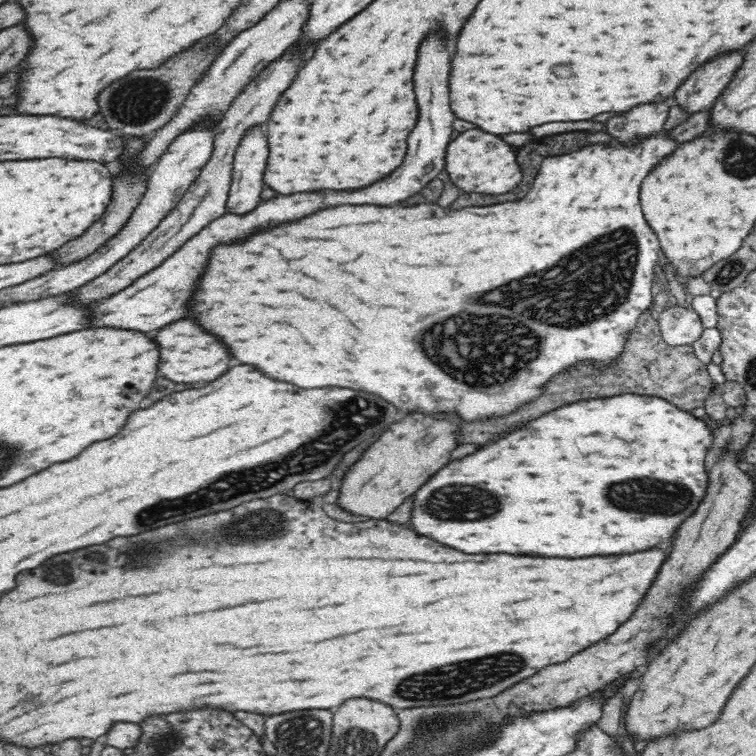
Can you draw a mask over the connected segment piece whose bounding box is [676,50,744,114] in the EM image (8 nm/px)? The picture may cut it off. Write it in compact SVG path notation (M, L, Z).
M744 50L712 58L676 90L676 102L690 114L712 107L742 62Z

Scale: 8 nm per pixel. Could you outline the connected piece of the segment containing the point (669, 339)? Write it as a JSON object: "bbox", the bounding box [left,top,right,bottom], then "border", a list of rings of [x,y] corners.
{"bbox":[658,302,705,348],"border":[[[671,302],[667,309],[658,314],[659,329],[664,342],[674,348],[691,345],[705,329],[698,313]]]}

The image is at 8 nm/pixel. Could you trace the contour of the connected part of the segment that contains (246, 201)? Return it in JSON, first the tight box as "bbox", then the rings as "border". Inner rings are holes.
{"bbox":[226,126,268,214],"border":[[[260,126],[246,130],[235,150],[233,177],[226,200],[226,210],[230,214],[250,212],[260,204],[260,192],[264,188],[264,166],[268,158],[268,140]]]}

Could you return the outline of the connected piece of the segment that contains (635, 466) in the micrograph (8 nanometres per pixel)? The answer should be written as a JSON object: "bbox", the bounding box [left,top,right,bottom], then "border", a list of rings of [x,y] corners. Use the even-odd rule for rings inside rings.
{"bbox":[410,393,712,558],"border":[[[628,393],[612,396],[612,398],[592,398],[586,402],[572,402],[568,406],[560,406],[520,430],[514,430],[506,434],[504,438],[490,442],[476,450],[474,454],[468,454],[460,460],[450,462],[442,470],[438,470],[416,494],[414,494],[414,504],[412,504],[412,518],[410,526],[422,534],[428,536],[444,546],[456,548],[466,554],[494,554],[494,552],[508,552],[508,554],[530,554],[530,556],[562,556],[562,558],[584,558],[584,556],[608,556],[608,554],[630,554],[630,552],[640,552],[658,546],[660,542],[668,540],[678,526],[684,522],[684,518],[692,516],[694,510],[698,508],[700,500],[706,494],[708,486],[708,476],[704,472],[704,458],[708,446],[712,446],[712,434],[708,428],[710,425],[704,424],[700,418],[694,418],[689,411],[684,412],[676,408],[663,398],[656,396],[646,396]],[[452,486],[460,486],[458,492],[450,492]]]}

